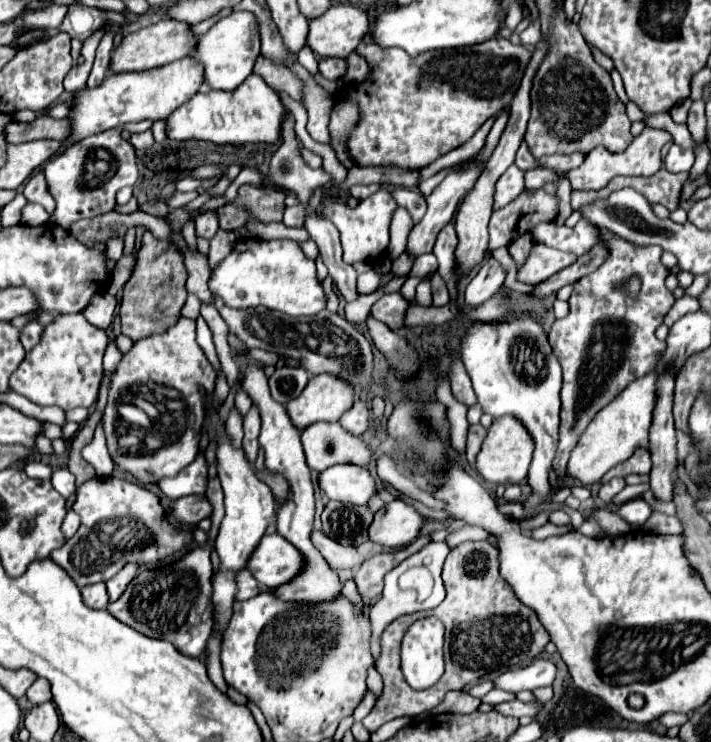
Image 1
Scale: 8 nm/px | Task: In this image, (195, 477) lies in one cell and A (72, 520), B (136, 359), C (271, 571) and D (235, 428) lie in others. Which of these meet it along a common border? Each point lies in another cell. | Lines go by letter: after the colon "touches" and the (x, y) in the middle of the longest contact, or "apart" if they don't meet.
A: apart
B: touches (179, 471)
C: apart
D: apart

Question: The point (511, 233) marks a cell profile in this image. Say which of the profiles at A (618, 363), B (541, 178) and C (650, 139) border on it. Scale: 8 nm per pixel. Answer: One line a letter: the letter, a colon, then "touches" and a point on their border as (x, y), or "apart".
A: touches (538, 223)
B: touches (533, 190)
C: touches (548, 193)

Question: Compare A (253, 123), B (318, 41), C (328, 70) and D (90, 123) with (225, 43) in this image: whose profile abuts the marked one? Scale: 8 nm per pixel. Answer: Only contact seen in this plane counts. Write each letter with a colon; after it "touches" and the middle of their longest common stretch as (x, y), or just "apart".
A: touches (232, 89)
B: apart
C: apart
D: touches (201, 65)

